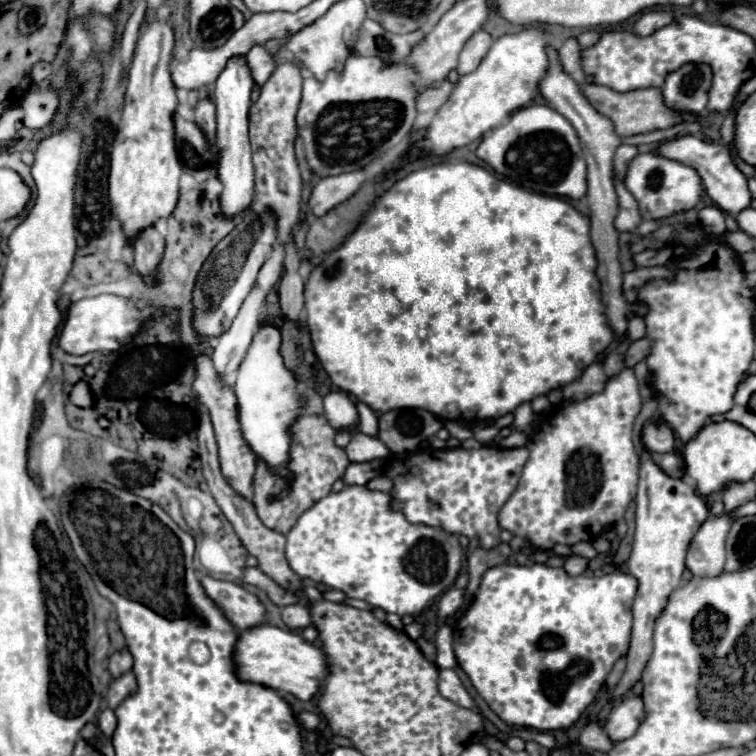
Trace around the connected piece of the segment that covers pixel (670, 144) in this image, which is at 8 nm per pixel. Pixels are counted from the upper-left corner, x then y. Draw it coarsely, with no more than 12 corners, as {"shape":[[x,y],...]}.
{"shape":[[699,136],[665,140],[655,150],[693,166],[711,200],[729,214],[751,206],[733,144]]}

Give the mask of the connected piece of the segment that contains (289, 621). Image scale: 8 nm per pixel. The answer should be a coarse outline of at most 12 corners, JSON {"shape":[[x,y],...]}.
{"shape":[[303,604],[283,608],[281,618],[291,630],[311,624]]}

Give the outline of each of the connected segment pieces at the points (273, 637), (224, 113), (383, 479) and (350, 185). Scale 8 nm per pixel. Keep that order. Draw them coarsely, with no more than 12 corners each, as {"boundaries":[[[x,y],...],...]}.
{"boundaries":[[[239,632],[239,680],[311,700],[329,670],[301,634]],[[243,56],[215,82],[215,164],[227,220],[253,202]],[[385,474],[367,484],[371,490],[391,492],[393,480]],[[367,172],[321,178],[309,200],[313,218],[349,200]]]}

